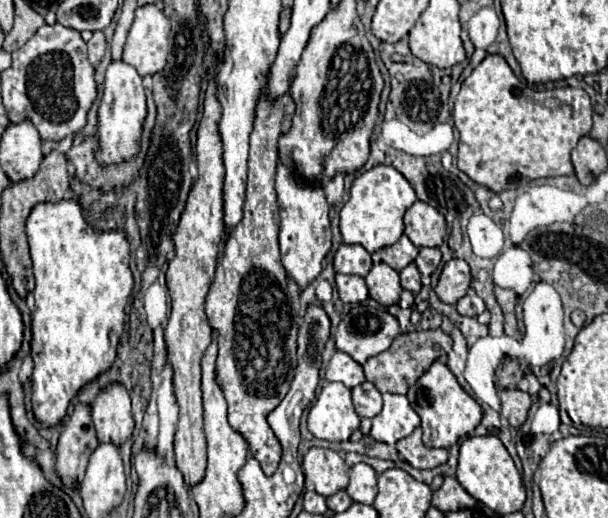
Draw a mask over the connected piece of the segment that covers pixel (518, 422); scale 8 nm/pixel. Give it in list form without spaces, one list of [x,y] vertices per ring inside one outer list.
[[[506,388],[498,392],[500,400],[502,400],[502,410],[500,414],[508,420],[508,424],[512,428],[520,428],[528,416],[528,408],[532,404],[530,394],[518,390],[518,388]]]

